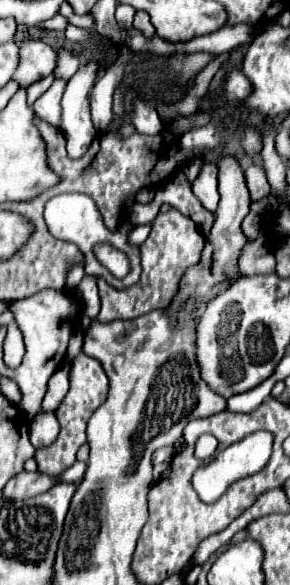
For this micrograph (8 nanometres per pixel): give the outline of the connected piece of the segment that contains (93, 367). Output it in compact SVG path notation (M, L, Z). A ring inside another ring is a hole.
M81 352L72 361L70 391L66 399L62 401L62 407L56 411L56 417L60 421L60 435L48 449L38 449L34 455L38 461L38 471L48 473L48 475L60 475L64 469L68 469L76 461L76 451L86 443L86 423L92 417L92 413L106 401L106 395L108 395L108 377L102 365L96 359Z

